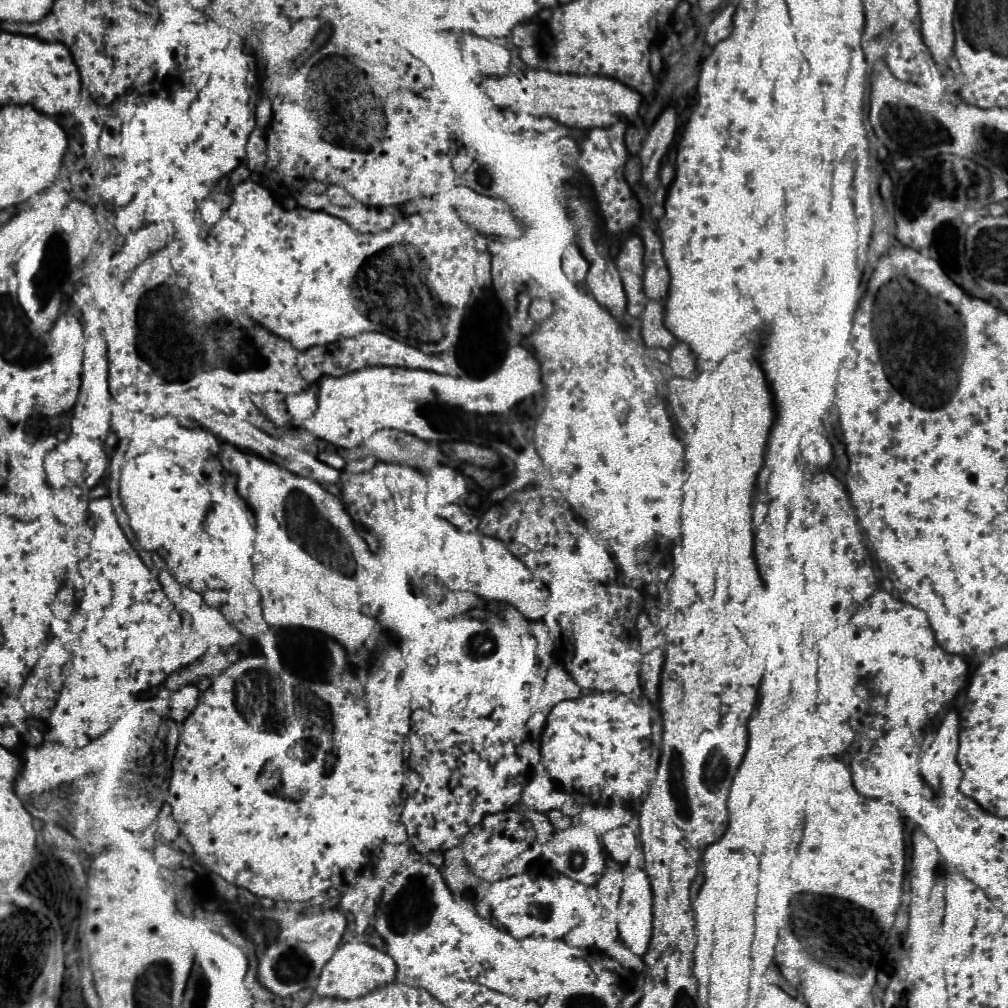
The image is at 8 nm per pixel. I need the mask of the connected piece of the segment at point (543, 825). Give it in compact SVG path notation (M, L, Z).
M526 809L526 811L524 811L524 817L526 817L528 821L532 821L536 833L538 833L538 841L540 841L540 843L544 843L544 841L550 839L550 835L552 835L552 825L550 825L546 813L528 811L528 809Z

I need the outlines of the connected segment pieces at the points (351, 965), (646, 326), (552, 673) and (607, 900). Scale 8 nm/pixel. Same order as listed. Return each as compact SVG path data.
M346 941L336 949L334 957L322 969L318 985L316 985L316 993L320 997L354 999L390 983L394 979L394 971L396 971L396 965L392 957L386 955L382 949L372 947L368 943L360 943L360 941Z
M648 301L646 309L640 317L640 335L646 347L660 347L670 351L676 345L676 339L672 333L662 325L662 303L660 301Z
M556 663L548 669L544 679L544 699L546 705L552 707L564 699L578 699L582 695L582 689L576 685L572 675L562 663Z
M612 867L600 877L596 889L598 889L598 895L600 895L598 897L600 907L604 911L608 911L608 913L616 911L618 901L620 901L622 883L624 883L624 869L620 869L620 867Z

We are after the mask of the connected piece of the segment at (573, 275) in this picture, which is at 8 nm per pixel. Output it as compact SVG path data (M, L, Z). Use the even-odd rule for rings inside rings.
M568 247L566 253L564 253L564 259L562 259L562 269L564 269L564 273L568 275L570 281L582 283L588 265L586 265L586 261L582 259L582 255L578 253L576 247Z

